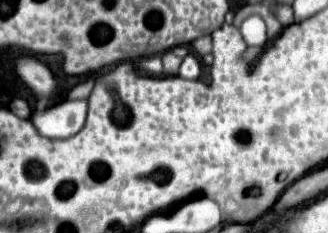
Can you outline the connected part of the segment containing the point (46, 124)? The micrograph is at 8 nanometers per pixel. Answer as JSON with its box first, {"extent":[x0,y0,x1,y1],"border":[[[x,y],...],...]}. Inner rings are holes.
{"extent":[28,100,87,138],"border":[[[65,100],[46,110],[34,110],[28,120],[44,138],[70,138],[84,126],[87,110],[86,100]]]}

